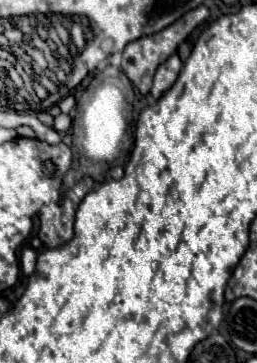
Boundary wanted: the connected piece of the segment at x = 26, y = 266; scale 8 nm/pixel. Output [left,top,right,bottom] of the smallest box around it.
[21,246,37,276]

